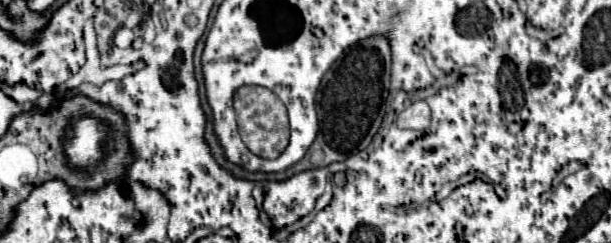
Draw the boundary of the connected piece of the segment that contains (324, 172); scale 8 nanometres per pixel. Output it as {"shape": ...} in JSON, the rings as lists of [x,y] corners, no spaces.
{"shape":[[[334,163],[326,168],[306,170],[288,180],[261,184],[268,190],[265,192],[262,208],[271,218],[273,227],[289,227],[300,216],[310,214],[316,200],[324,192],[329,172],[337,173]]]}

